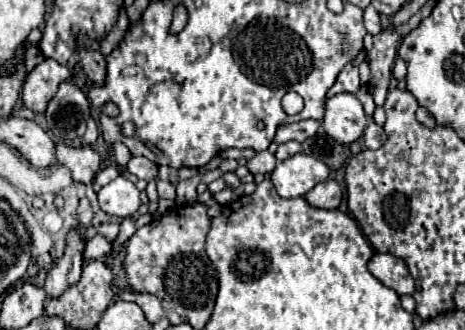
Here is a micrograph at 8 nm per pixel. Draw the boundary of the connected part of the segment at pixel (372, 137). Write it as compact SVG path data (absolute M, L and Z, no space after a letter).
M371 121L363 133L363 141L369 149L379 149L383 143L387 143L387 133L381 125L377 125L375 121Z

